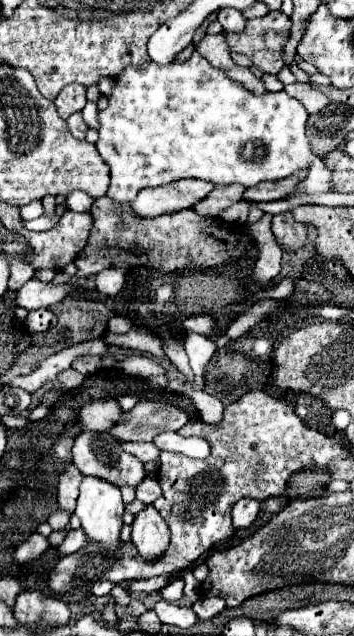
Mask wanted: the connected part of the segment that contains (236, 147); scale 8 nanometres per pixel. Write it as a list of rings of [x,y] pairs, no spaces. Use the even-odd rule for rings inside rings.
[[[193,52],[193,56],[187,62],[169,62],[169,64],[163,64],[161,66],[161,64],[153,62],[153,60],[147,60],[141,66],[131,66],[129,64],[113,80],[115,80],[115,86],[113,86],[113,92],[109,96],[109,106],[105,110],[99,110],[99,114],[97,114],[97,120],[99,120],[99,140],[95,144],[95,148],[101,154],[103,162],[111,170],[111,184],[109,184],[109,190],[107,190],[107,196],[111,200],[115,200],[115,202],[131,202],[131,200],[135,200],[135,196],[137,196],[139,190],[143,190],[147,186],[167,184],[167,182],[179,180],[179,178],[201,178],[201,180],[207,180],[207,182],[213,182],[213,184],[233,184],[233,182],[237,182],[237,184],[243,184],[245,188],[251,188],[251,186],[255,186],[255,184],[259,184],[263,180],[275,182],[275,180],[283,180],[287,176],[293,176],[297,172],[307,172],[307,176],[299,182],[299,186],[295,188],[293,196],[297,196],[297,194],[325,194],[325,192],[335,192],[335,186],[333,186],[333,180],[331,180],[333,172],[327,168],[327,164],[323,162],[323,158],[319,158],[317,154],[313,154],[311,142],[305,136],[305,124],[307,124],[307,116],[309,114],[303,108],[303,104],[299,100],[291,98],[285,90],[281,90],[281,92],[263,92],[263,94],[249,92],[243,84],[233,82],[221,70],[213,68],[197,52]]]

